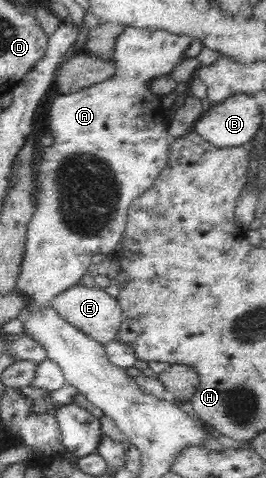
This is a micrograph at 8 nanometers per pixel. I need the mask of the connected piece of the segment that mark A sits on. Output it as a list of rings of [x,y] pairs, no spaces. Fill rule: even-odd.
[[[132,26],[125,28],[120,36],[116,39],[114,45],[113,63],[116,67],[114,76],[110,76],[108,80],[102,80],[94,86],[82,88],[78,92],[66,93],[65,95],[55,94],[53,102],[48,110],[49,127],[51,134],[54,137],[54,142],[49,147],[40,147],[36,160],[36,182],[37,190],[35,192],[35,211],[31,216],[28,224],[28,231],[26,236],[25,252],[23,253],[23,262],[21,265],[21,272],[17,279],[16,289],[19,294],[27,296],[26,312],[30,314],[32,310],[38,308],[48,308],[53,304],[54,296],[64,292],[71,286],[78,285],[82,276],[87,274],[87,269],[93,264],[92,257],[96,254],[104,254],[111,256],[117,246],[122,240],[124,230],[126,230],[126,220],[128,210],[132,200],[138,199],[143,192],[149,190],[153,184],[154,179],[166,168],[169,154],[170,154],[170,139],[168,132],[169,119],[167,118],[166,110],[161,106],[161,97],[154,94],[149,88],[149,82],[156,77],[168,75],[174,70],[174,67],[183,60],[183,54],[189,44],[194,41],[191,36],[178,36],[173,32],[166,32],[165,30],[152,30],[151,28],[134,28]]]

